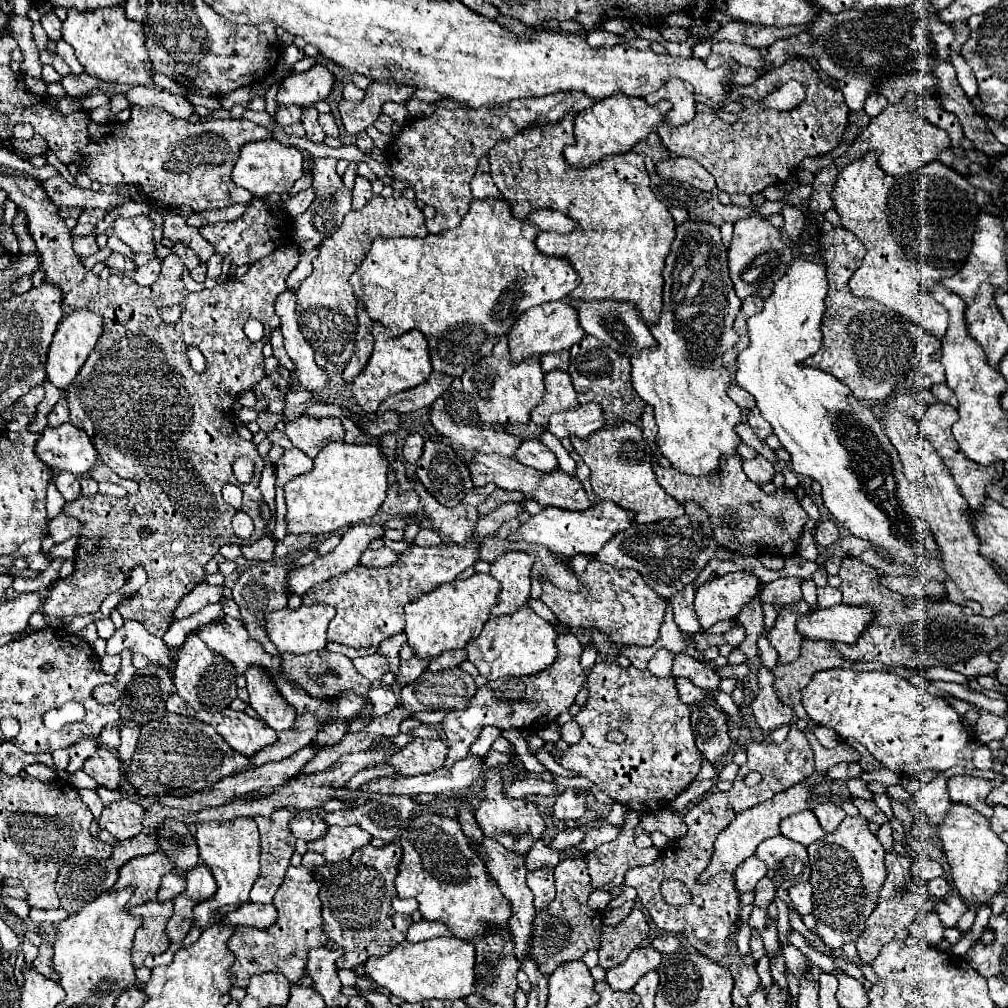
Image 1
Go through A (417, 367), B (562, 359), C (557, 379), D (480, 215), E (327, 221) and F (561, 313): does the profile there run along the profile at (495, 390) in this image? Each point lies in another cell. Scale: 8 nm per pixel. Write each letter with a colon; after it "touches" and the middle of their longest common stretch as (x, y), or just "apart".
A: apart
B: touches (540, 365)
C: touches (540, 400)
D: touches (485, 355)
E: apart
F: touches (512, 358)

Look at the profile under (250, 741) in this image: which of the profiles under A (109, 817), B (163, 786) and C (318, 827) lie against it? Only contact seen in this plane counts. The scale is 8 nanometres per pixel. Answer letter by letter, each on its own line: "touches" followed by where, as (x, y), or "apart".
A: apart
B: touches (220, 736)
C: apart

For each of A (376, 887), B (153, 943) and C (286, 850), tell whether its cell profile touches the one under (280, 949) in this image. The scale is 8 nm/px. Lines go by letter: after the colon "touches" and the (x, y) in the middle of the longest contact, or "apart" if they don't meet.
A: touches (321, 914)
B: apart
C: touches (280, 884)

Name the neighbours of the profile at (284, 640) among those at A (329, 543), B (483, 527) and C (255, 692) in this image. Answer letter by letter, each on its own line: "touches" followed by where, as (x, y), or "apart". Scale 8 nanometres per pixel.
A: apart
B: touches (330, 620)
C: apart

